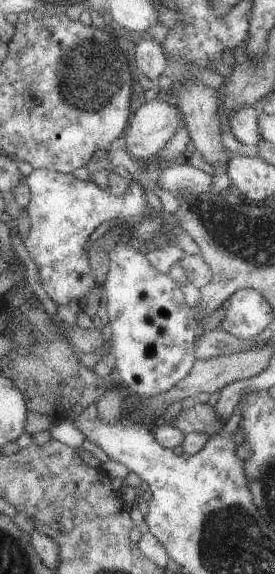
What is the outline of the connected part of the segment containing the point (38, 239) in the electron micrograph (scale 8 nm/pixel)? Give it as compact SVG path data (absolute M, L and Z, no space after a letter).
M49 168L34 169L26 180L31 194L25 206L31 223L23 244L31 259L40 267L38 280L57 306L68 305L71 301L79 303L95 286L85 248L97 227L111 220L156 216L148 203L147 191L135 179L130 179L130 186L123 196L114 196L108 189L101 190L92 181L77 180L72 173L56 172Z

